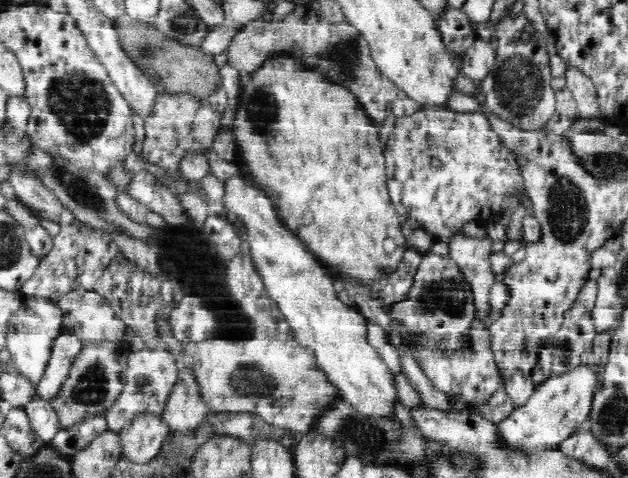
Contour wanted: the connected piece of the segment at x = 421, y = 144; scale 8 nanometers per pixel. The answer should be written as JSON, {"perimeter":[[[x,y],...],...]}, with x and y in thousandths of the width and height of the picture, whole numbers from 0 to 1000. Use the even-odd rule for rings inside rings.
{"perimeter":[[[669,230],[632,245],[621,291],[611,305],[616,389],[631,444],[639,454],[662,458],[672,479],[697,500],[715,504],[736,485],[745,464],[772,477],[780,464],[796,462],[803,446],[815,444],[834,412],[841,412],[831,335],[795,293],[764,234]]]}

